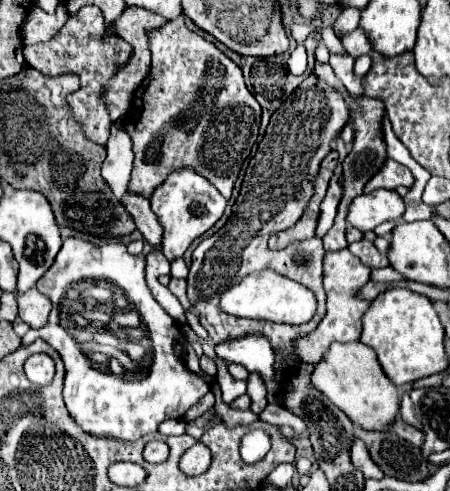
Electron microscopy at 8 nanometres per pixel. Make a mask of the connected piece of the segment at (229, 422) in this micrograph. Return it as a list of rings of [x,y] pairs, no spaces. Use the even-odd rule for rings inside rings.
[[[216,394],[216,406],[214,406],[218,418],[226,424],[226,428],[236,428],[236,426],[246,426],[258,420],[258,416],[252,410],[234,410],[228,404],[220,400],[220,394]]]

